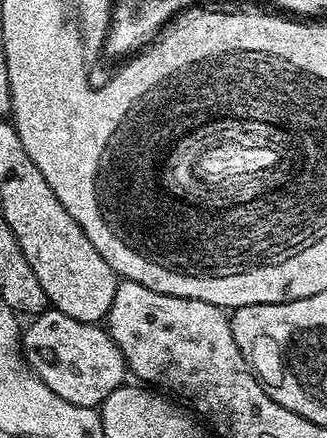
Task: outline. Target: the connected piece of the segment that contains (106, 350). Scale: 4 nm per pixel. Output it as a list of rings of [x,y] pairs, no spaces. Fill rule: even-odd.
[[[54,309],[34,316],[28,323],[31,324],[26,324],[21,335],[23,357],[35,376],[45,381],[57,397],[65,397],[73,405],[98,408],[113,389],[124,386],[123,378],[129,375],[127,362],[102,326],[65,317],[65,313]]]

